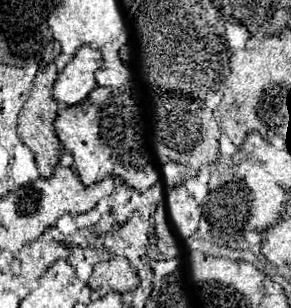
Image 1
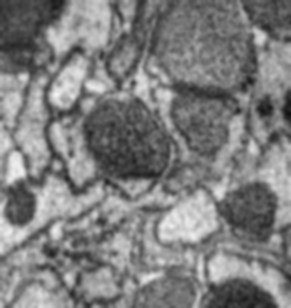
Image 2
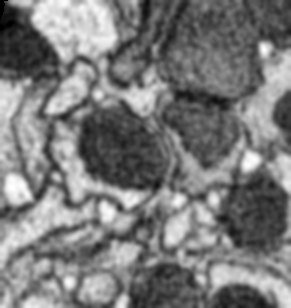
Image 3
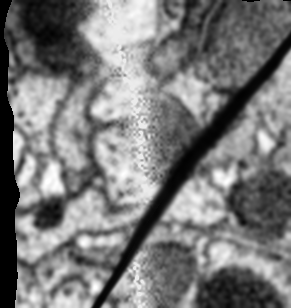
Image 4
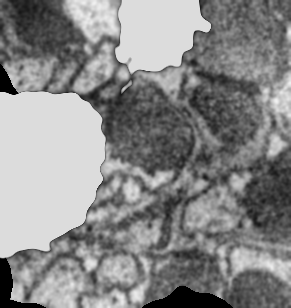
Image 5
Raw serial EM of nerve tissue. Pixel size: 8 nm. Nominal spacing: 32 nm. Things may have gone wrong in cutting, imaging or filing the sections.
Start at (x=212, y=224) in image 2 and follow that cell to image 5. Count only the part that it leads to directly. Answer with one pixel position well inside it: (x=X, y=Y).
(x=217, y=212)

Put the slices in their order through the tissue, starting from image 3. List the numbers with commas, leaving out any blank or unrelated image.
3, 5, 4, 1, 2

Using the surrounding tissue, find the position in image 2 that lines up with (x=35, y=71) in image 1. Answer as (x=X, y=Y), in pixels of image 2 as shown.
(x=29, y=78)

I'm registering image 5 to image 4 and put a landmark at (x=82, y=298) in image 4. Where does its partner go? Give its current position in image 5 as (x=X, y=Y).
(x=77, y=274)

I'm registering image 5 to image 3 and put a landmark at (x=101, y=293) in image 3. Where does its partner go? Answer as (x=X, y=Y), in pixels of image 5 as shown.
(x=121, y=275)

